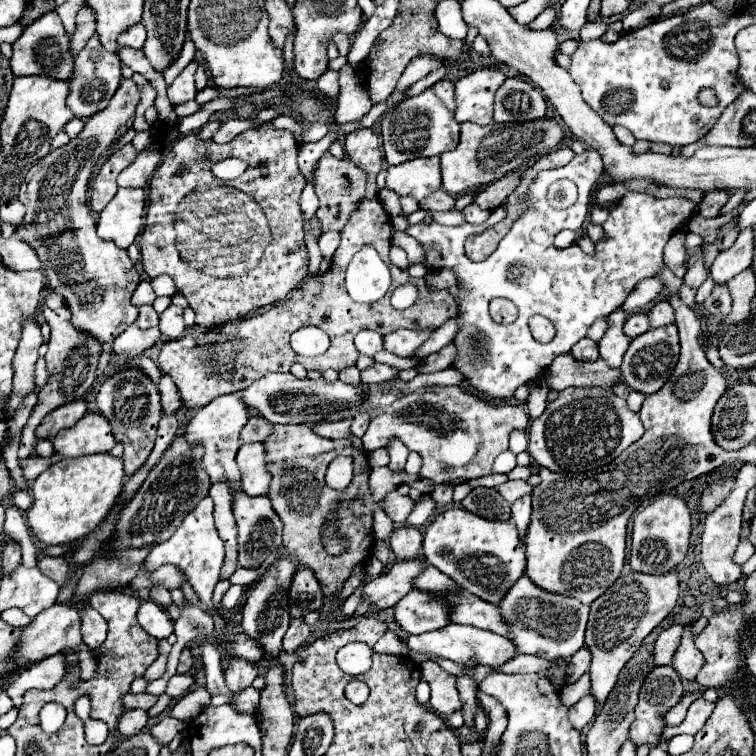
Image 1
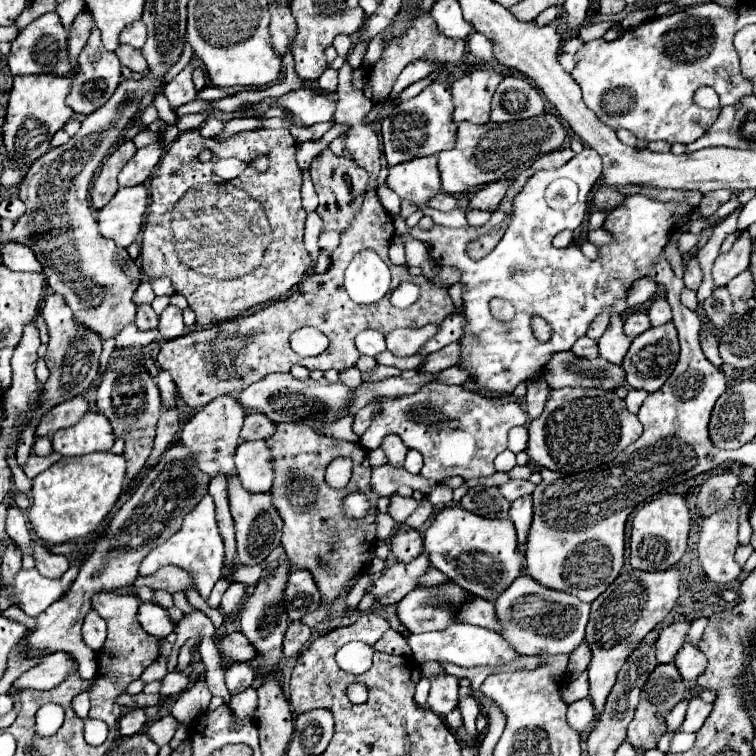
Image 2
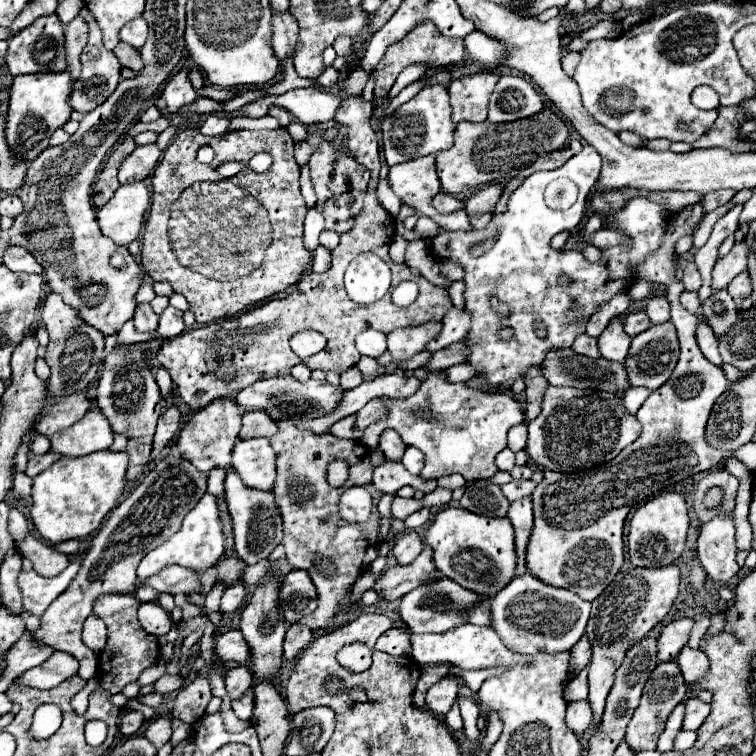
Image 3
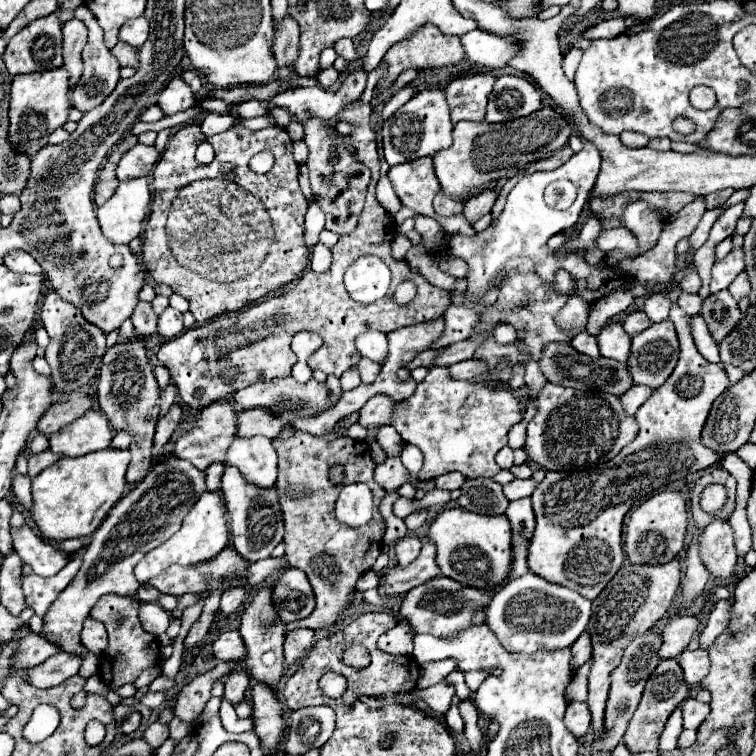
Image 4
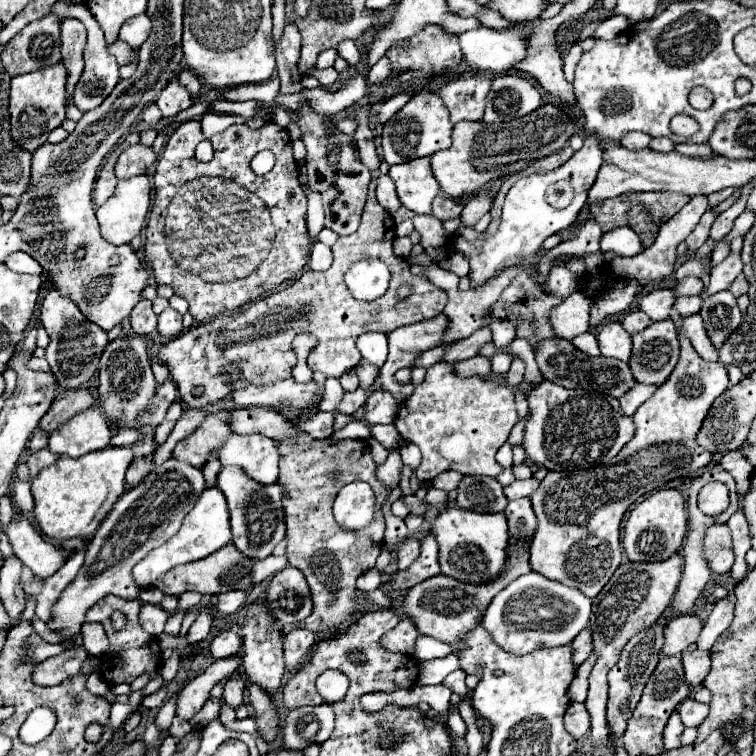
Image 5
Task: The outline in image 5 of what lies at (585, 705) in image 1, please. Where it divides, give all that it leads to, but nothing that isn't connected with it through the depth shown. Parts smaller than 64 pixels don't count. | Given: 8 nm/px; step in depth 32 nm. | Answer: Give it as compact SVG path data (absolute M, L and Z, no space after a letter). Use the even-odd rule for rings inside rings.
M578 702L570 704L570 708L564 714L564 726L572 734L572 738L576 738L576 740L580 740L580 738L584 738L588 734L590 716L588 716L584 704L578 704Z

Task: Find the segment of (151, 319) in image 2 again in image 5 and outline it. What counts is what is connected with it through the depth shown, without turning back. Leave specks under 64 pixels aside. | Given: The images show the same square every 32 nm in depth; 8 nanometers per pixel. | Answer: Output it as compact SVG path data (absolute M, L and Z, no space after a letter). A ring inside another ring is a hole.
M140 300L130 314L130 326L136 334L144 336L156 330L156 314L152 310L152 302L150 300Z

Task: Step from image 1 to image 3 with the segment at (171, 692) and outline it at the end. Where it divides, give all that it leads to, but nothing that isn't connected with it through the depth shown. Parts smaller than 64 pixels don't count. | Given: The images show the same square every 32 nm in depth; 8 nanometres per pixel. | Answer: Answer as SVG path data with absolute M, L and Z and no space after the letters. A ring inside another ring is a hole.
M164 674L160 680L154 682L154 690L160 692L160 694L172 692L172 690L176 690L180 686L182 686L182 678L180 676L170 676L170 674Z

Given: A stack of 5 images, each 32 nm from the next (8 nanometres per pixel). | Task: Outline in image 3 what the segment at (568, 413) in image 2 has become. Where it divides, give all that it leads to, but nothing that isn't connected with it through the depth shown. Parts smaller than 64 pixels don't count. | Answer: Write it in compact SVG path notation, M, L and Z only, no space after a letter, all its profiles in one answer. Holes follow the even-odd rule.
M548 386L540 414L528 424L528 456L554 472L580 472L616 458L622 448L640 436L636 416L628 414L622 398L610 392Z

